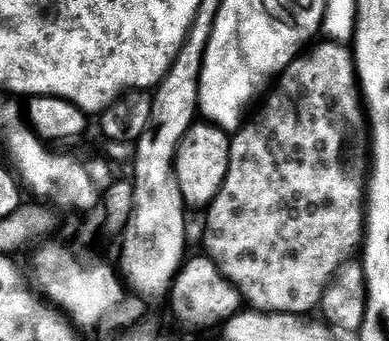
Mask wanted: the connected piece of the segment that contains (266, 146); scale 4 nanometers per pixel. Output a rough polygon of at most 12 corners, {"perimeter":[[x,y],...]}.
{"perimeter":[[352,51],[289,63],[234,131],[206,257],[307,316],[365,237]]}

